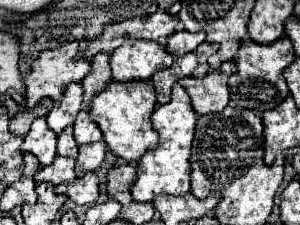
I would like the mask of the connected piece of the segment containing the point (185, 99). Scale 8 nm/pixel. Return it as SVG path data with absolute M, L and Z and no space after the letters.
M179 84L173 86L171 100L163 106L159 106L153 112L153 128L159 132L159 144L155 150L147 152L137 170L137 182L131 188L131 194L137 202L151 202L159 194L173 194L183 196L189 192L189 156L193 146L193 134L197 126L197 114L193 112L189 94Z

